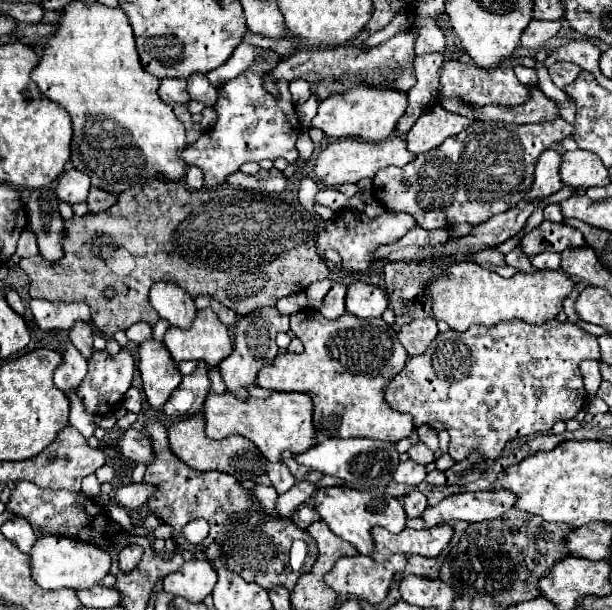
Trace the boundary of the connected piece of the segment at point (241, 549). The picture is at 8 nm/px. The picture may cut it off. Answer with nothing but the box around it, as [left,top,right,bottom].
[144,420,318,590]

